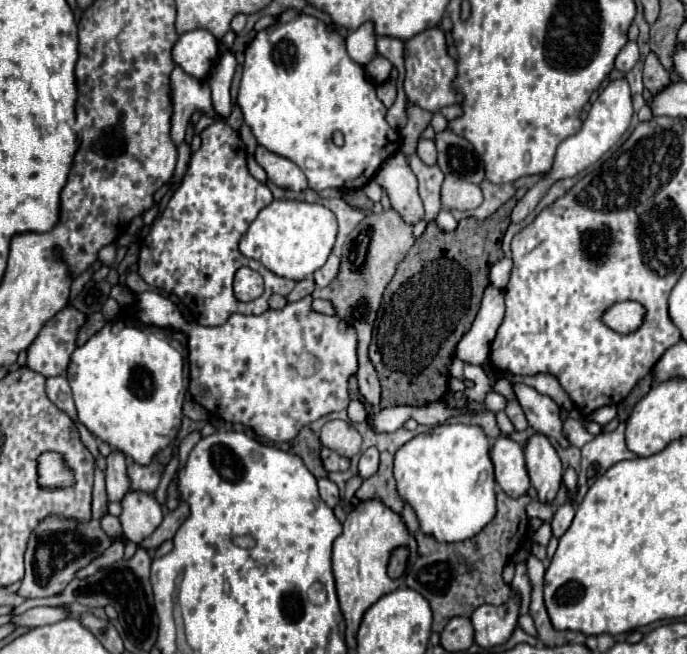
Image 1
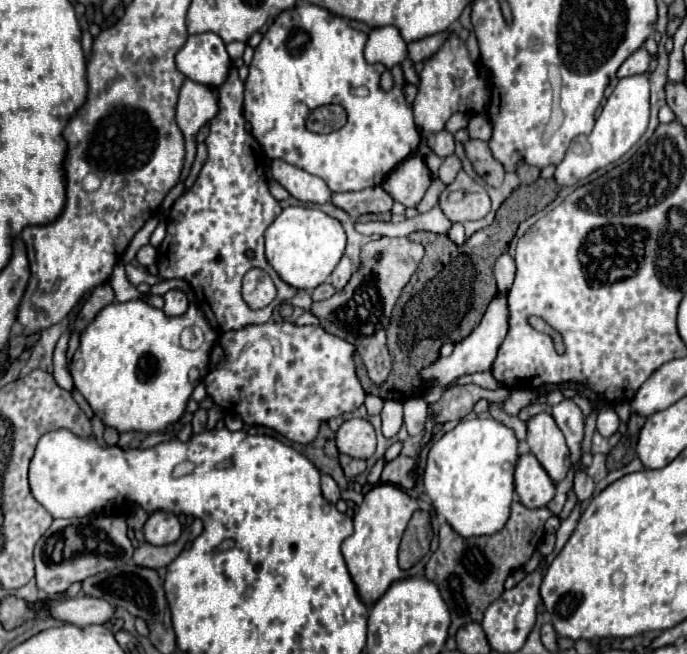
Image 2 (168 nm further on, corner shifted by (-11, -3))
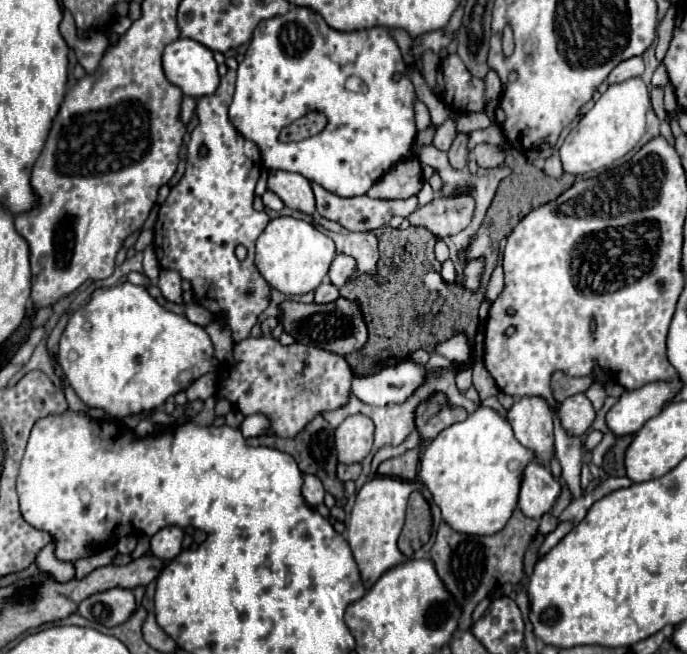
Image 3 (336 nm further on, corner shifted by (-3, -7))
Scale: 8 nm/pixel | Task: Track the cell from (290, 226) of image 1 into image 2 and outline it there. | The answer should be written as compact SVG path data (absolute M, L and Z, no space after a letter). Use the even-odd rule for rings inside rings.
M303 206L285 208L265 230L265 254L269 264L287 284L309 290L323 284L339 264L345 250L345 230L333 216Z

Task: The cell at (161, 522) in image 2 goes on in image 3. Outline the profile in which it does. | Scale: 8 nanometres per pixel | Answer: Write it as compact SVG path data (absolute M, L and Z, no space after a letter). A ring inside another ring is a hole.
M167 526L151 538L151 552L161 560L173 560L181 552L183 530L179 526Z

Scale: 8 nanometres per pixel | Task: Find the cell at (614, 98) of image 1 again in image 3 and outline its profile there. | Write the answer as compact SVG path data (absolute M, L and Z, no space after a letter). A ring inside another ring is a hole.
M641 78L611 84L563 140L559 148L563 170L569 174L585 174L609 166L631 152L645 134L645 114L649 104L649 90Z

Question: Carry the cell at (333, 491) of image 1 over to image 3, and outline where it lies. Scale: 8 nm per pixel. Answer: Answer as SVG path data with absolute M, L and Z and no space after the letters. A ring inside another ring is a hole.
M303 476L303 488L301 488L301 494L305 498L305 502L309 506L317 506L323 502L323 496L325 496L325 490L323 490L323 484L317 476Z

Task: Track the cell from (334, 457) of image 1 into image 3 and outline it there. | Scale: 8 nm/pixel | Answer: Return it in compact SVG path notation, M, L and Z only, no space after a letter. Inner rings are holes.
M339 464L337 466L337 476L341 482L347 482L347 480L357 480L361 474L361 464Z

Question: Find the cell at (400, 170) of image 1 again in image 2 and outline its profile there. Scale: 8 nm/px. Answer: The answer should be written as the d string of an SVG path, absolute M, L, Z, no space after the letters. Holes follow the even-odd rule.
M419 152L403 160L381 184L381 188L405 208L415 208L431 184L431 172Z

